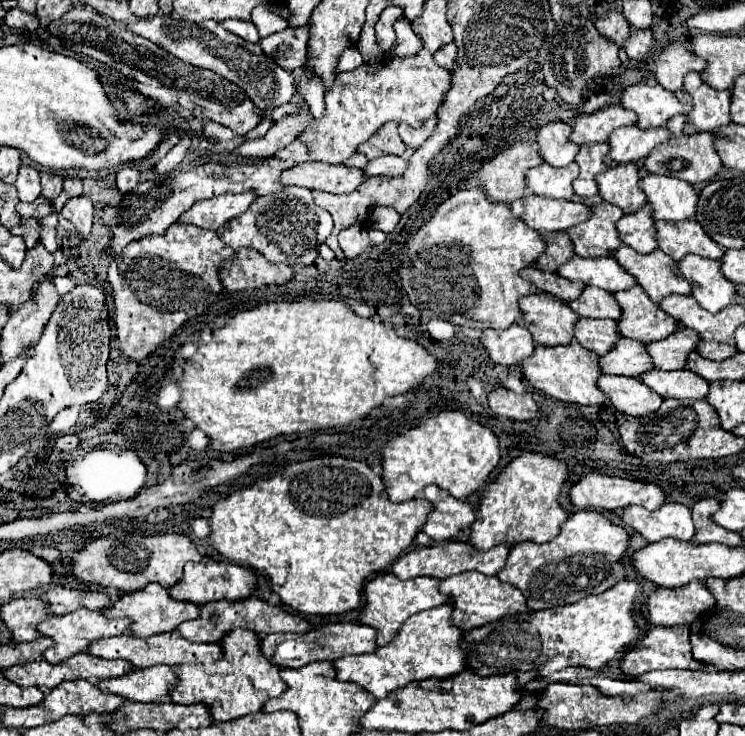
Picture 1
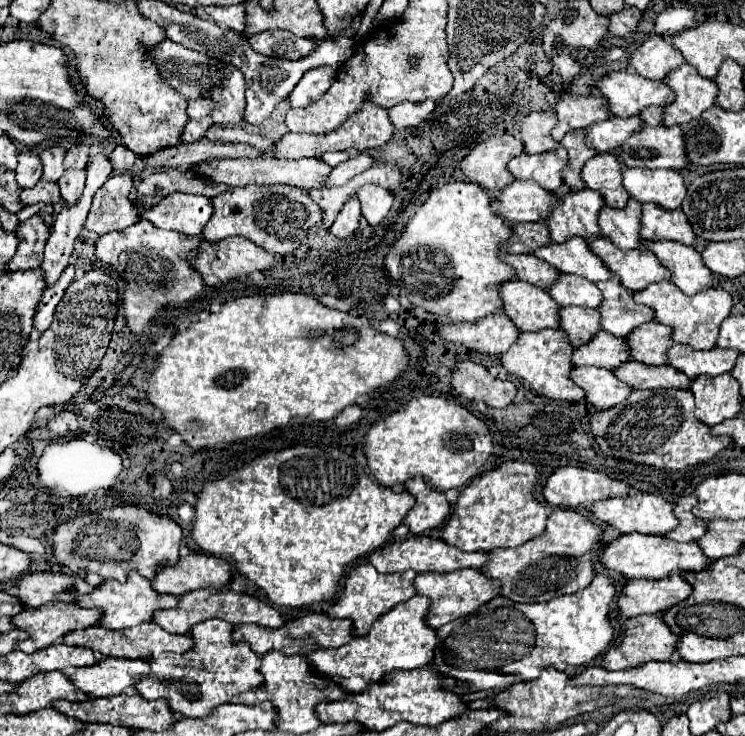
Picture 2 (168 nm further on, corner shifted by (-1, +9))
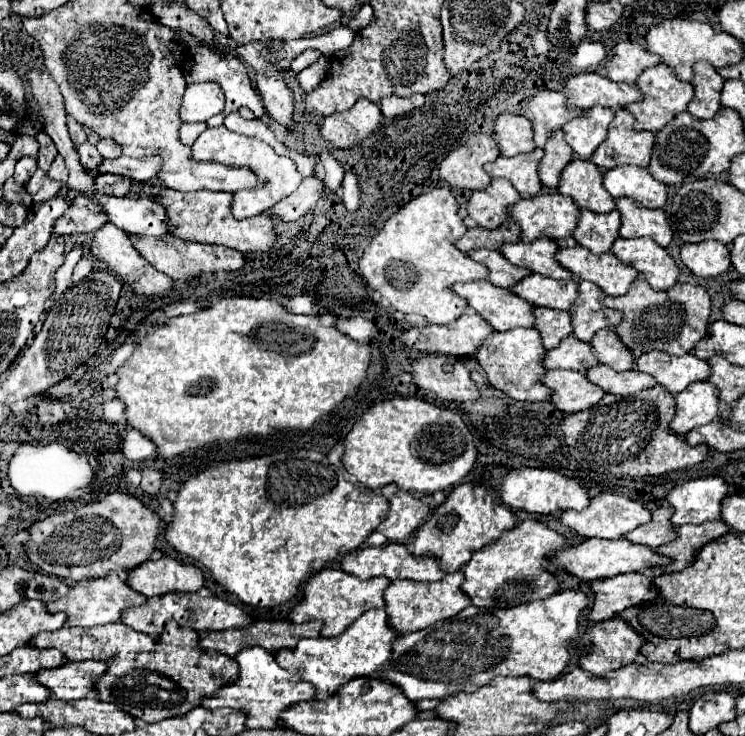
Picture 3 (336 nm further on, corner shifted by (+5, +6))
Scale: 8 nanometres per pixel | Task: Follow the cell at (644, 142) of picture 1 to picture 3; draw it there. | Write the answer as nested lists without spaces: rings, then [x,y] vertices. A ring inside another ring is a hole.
[[[591,107],[563,125],[565,141],[579,159],[591,159],[593,151],[605,141],[605,131],[613,119],[607,107]]]

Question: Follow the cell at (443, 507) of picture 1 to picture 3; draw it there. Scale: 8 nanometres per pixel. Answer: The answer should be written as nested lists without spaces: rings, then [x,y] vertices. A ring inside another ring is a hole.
[[[385,485],[381,495],[389,501],[389,509],[385,521],[377,527],[379,533],[393,543],[405,543],[415,533],[415,529],[429,517],[429,507],[411,495],[405,495],[399,487]]]

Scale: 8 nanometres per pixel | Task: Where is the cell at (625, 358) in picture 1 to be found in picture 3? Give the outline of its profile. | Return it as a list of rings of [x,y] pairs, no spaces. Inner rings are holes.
[[[573,335],[561,339],[561,343],[555,349],[545,351],[543,357],[545,369],[573,369],[585,373],[593,365],[597,365],[597,359],[593,359],[591,347],[579,339],[573,339]]]

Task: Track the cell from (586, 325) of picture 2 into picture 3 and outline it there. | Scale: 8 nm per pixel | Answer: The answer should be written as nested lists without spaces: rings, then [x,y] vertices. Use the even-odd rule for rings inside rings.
[[[533,307],[535,315],[535,329],[541,335],[543,347],[553,349],[557,343],[571,335],[571,323],[569,323],[569,313],[567,311],[557,311],[557,309],[547,309],[547,307]]]

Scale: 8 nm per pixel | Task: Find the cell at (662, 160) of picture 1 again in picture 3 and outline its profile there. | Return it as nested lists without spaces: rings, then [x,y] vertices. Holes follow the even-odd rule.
[[[619,109],[609,125],[607,139],[597,147],[591,157],[599,169],[613,169],[617,165],[647,167],[653,147],[651,131],[633,131],[633,117],[629,111]]]

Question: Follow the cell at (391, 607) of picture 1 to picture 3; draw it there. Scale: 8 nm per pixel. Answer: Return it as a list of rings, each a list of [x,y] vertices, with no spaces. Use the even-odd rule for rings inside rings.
[[[323,569],[317,575],[313,575],[305,585],[303,585],[303,597],[301,601],[291,609],[289,621],[291,623],[305,623],[309,619],[319,619],[323,621],[321,635],[323,637],[335,637],[345,631],[357,617],[361,617],[369,609],[383,607],[383,591],[389,585],[389,579],[369,579],[361,581],[345,571],[339,569]]]

